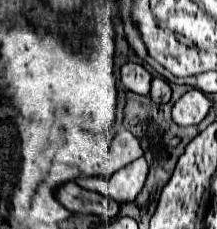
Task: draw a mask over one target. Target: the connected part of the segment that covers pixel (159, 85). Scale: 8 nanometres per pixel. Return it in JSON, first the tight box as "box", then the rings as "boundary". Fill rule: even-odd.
{"box":[149,77,171,103],"boundary":[[[155,77],[153,83],[151,83],[151,95],[149,95],[155,103],[169,103],[171,99],[171,87],[165,79],[161,77]]]}

